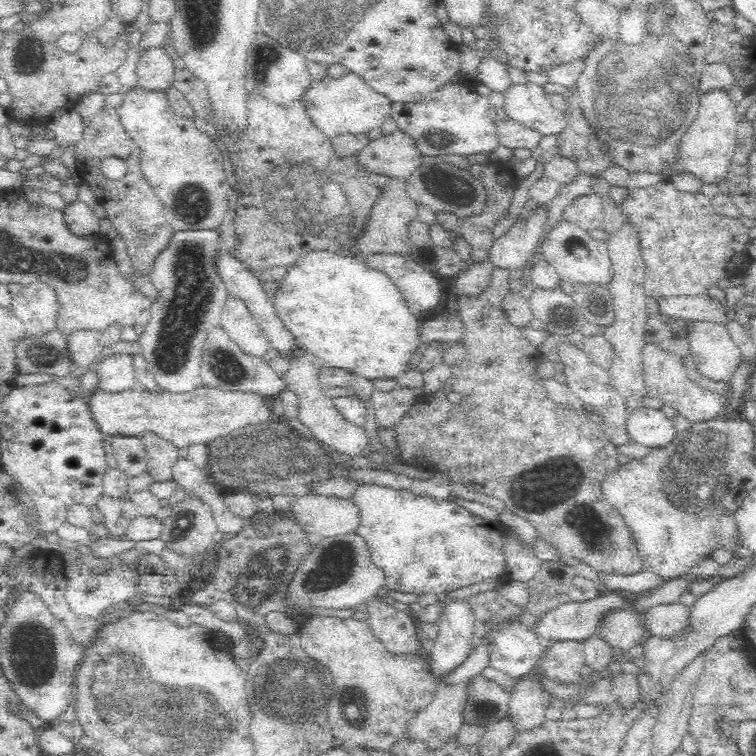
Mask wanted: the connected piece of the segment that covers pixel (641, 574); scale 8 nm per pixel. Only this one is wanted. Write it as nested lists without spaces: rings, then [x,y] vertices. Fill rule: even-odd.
[[[646,568],[642,571],[636,571],[634,574],[608,574],[598,571],[597,575],[599,582],[595,582],[593,579],[592,582],[605,586],[610,592],[643,594],[664,582],[663,578]]]

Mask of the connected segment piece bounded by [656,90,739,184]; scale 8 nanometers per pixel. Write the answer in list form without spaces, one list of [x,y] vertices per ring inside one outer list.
[[[712,91],[699,98],[696,119],[690,124],[688,131],[678,140],[672,160],[664,164],[658,176],[662,181],[675,178],[676,175],[692,175],[702,184],[720,184],[724,182],[729,171],[732,157],[737,146],[737,125],[735,106],[729,94],[724,91]]]

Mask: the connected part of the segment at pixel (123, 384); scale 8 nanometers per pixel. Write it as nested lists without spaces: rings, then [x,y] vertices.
[[[114,352],[94,367],[100,388],[106,392],[122,392],[138,385],[134,376],[132,354]]]

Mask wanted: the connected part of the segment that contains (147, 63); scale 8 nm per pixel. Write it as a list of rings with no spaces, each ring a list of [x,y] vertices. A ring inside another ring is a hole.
[[[158,47],[149,48],[138,58],[136,84],[146,92],[164,92],[172,84],[175,69]]]

